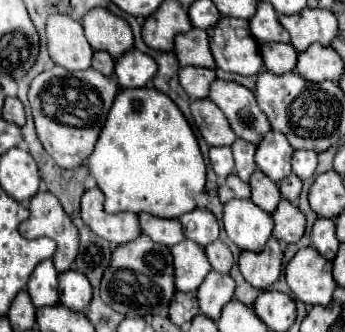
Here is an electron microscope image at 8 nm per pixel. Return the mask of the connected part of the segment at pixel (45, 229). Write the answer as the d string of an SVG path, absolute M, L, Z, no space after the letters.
M38 192L30 200L30 218L20 224L20 234L24 238L52 238L58 244L52 258L58 272L66 272L78 254L78 230L50 192Z

